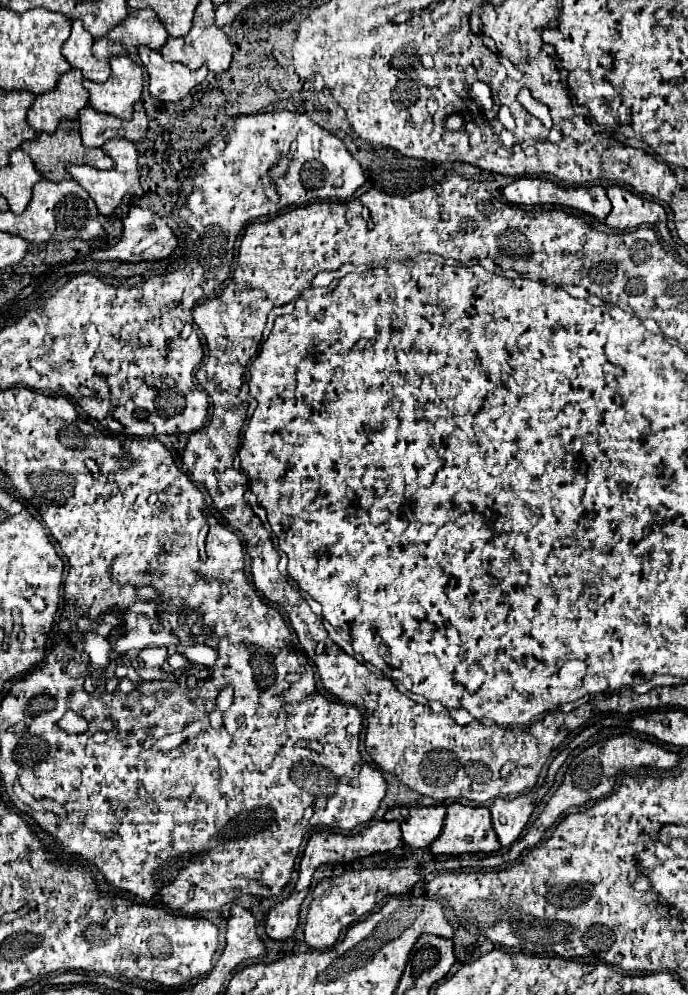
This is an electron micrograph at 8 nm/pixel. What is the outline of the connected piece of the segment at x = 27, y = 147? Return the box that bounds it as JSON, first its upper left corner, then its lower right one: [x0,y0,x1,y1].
[19,119,113,181]

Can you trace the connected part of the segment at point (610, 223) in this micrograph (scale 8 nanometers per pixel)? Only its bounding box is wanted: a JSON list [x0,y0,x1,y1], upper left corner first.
[605,185,665,229]

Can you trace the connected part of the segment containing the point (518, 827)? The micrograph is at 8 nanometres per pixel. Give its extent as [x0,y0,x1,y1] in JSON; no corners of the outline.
[489,793,535,847]

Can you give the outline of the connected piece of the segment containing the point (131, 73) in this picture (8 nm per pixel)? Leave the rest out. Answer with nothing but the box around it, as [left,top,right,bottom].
[83,55,143,119]

